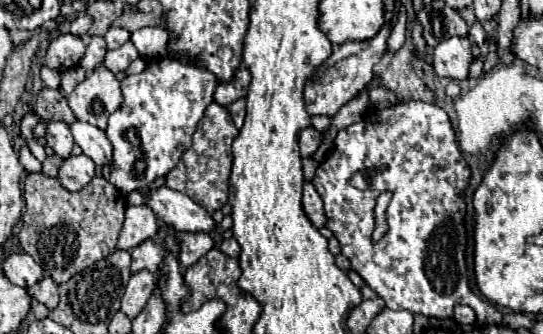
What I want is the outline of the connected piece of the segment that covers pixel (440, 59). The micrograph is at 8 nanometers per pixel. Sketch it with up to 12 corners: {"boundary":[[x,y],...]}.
{"boundary":[[451,36],[433,54],[443,78],[465,80],[473,60],[469,38]]}

